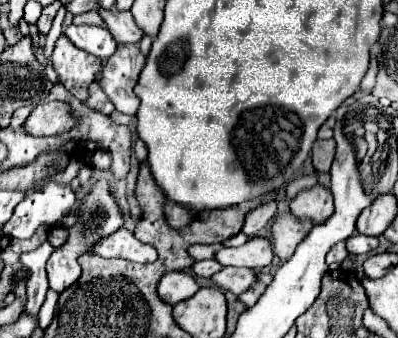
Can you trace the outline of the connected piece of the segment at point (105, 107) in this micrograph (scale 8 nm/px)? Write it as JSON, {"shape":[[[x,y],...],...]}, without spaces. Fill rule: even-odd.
{"shape":[[[93,83],[91,87],[89,87],[89,93],[91,93],[91,97],[85,101],[91,109],[95,109],[95,111],[101,111],[101,113],[105,113],[105,115],[111,115],[111,111],[115,109],[113,107],[113,103],[109,103],[109,99],[107,99],[107,95],[101,91],[101,85],[99,83]]]}

